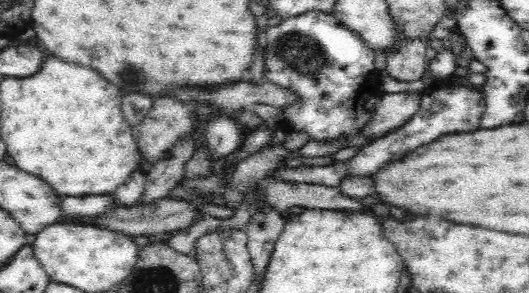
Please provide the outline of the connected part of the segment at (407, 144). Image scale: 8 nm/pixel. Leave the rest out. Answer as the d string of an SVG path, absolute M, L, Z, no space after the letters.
M442 85L432 89L430 92L423 93L419 110L402 127L371 140L368 146L361 149L347 162L324 166L278 167L278 169L272 169L267 177L284 182L320 184L338 188L340 179L344 175L370 177L370 175L374 175L380 169L380 165L384 165L388 161L394 161L394 159L402 159L402 155L406 151L412 151L412 149L416 149L420 145L428 145L430 141L438 139L440 135L478 129L478 121L483 116L484 109L486 109L486 104L480 92L462 86L448 88L446 85Z

